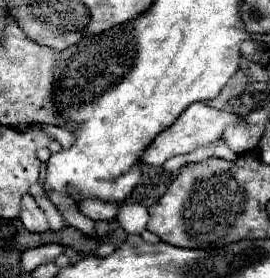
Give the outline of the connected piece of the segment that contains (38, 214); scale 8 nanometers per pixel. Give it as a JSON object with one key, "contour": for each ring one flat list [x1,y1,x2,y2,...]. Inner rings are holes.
{"contour":[[23,194,23,198,21,198,19,220,31,232,45,232,45,230,49,230,47,218,45,218,43,210,37,206,37,202,35,202,35,198,31,194]]}

